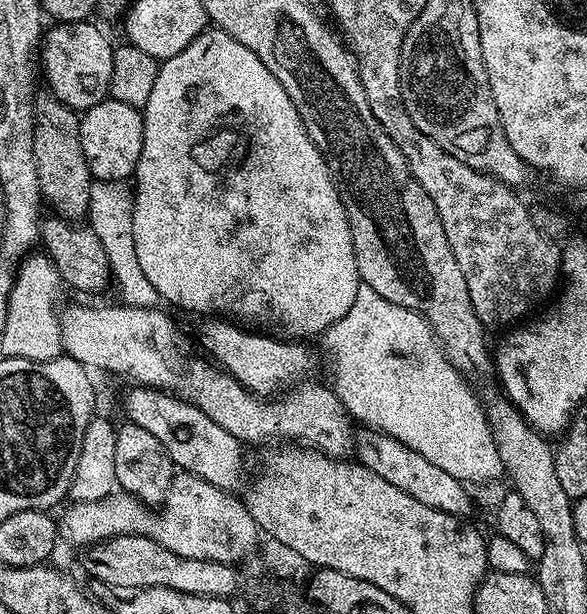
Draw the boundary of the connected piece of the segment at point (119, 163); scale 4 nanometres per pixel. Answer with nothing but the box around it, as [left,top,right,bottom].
[80,99,144,181]

